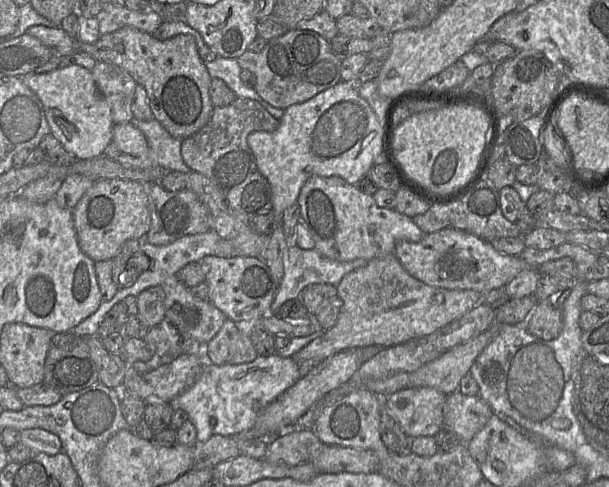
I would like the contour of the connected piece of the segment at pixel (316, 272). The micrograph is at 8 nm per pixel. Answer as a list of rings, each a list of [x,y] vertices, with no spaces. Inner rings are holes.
[[[290,246],[285,261],[285,272],[278,286],[274,300],[269,308],[269,314],[275,315],[277,310],[288,300],[298,299],[300,292],[311,284],[331,284],[336,286],[348,273],[364,267],[367,264],[365,259],[352,261],[336,261],[324,257],[315,249],[306,250],[297,246]]]

